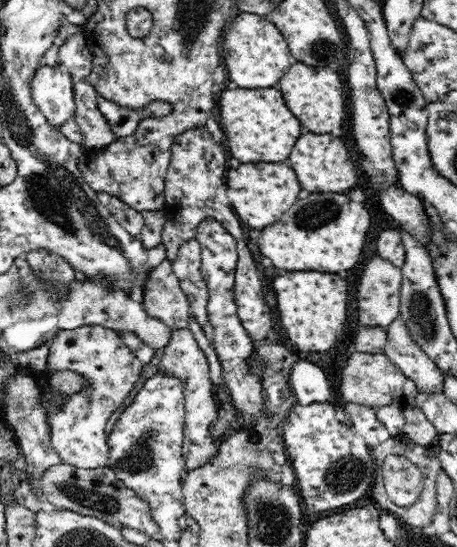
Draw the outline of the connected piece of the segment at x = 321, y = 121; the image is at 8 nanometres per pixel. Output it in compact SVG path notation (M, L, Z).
M295 62L286 70L277 88L284 92L285 103L289 111L300 120L304 131L316 134L330 134L333 128L341 128L348 110L347 100L343 98L343 84L339 75L327 66L309 66L307 63Z

